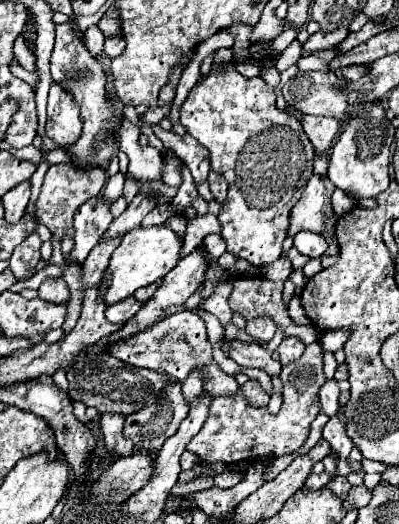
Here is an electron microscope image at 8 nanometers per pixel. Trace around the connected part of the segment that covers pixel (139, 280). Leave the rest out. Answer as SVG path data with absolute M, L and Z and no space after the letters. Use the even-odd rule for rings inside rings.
M136 226L134 230L130 230L130 234L124 234L120 246L114 250L114 254L110 258L108 270L112 272L112 282L110 282L110 286L102 288L106 304L112 306L112 304L132 296L138 288L164 278L178 264L182 244L184 244L184 236L178 236L168 226L148 226L148 228Z

